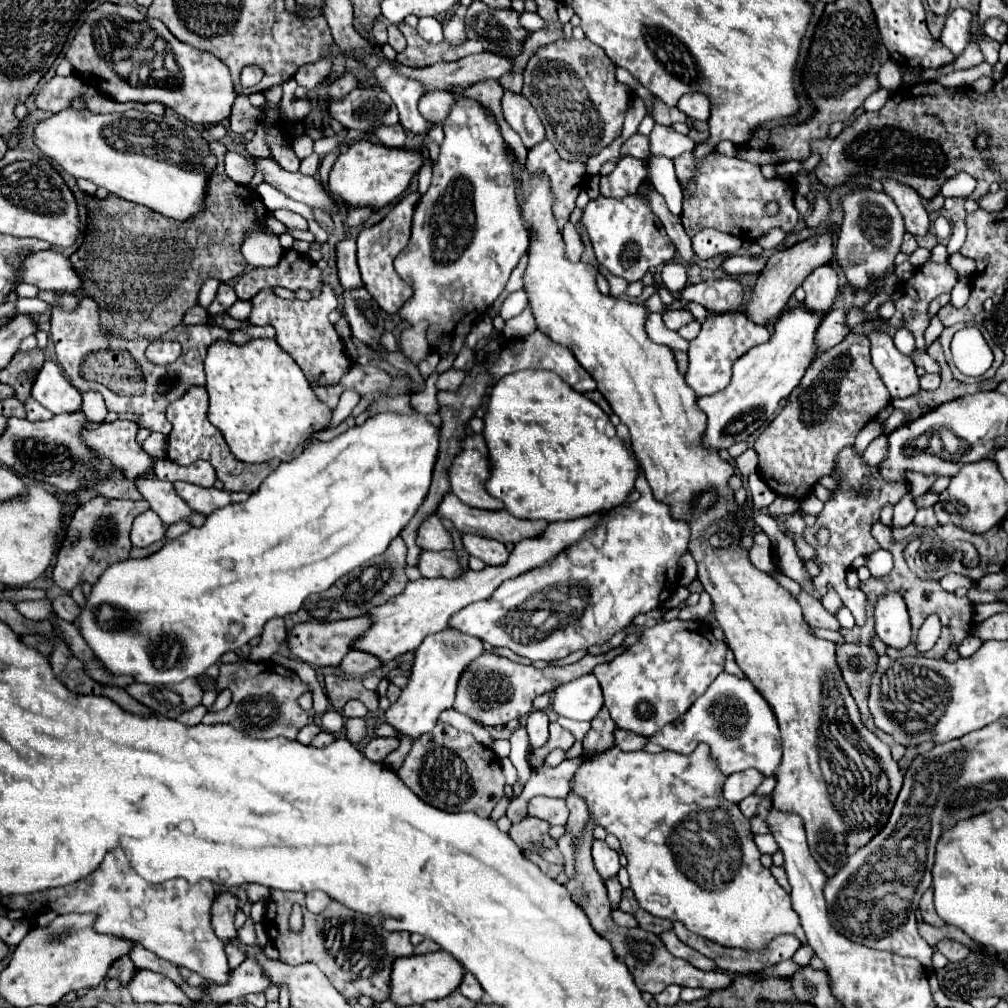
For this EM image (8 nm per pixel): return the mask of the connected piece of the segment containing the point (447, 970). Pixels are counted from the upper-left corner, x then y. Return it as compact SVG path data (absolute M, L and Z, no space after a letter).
M446 950L422 954L422 956L400 956L392 964L392 974L390 974L390 1002L396 1006L412 1006L412 1004L424 1004L428 1000L440 1000L452 994L458 984L462 982L464 968L450 956Z

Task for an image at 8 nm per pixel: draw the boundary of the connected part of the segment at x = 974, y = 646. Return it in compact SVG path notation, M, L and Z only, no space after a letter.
M968 636L960 646L958 646L958 654L962 656L962 658L966 658L966 656L972 656L978 648L980 648L980 642L979 638L974 638L974 636Z

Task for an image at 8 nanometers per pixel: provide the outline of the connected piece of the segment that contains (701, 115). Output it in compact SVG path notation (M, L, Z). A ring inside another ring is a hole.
M690 92L690 94L680 98L678 108L690 118L708 120L708 116L710 116L710 98L702 96L702 92Z

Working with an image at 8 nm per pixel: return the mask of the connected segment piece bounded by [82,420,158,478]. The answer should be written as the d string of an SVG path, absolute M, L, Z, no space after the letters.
M130 420L104 422L96 430L82 430L82 440L92 452L106 456L126 478L136 478L158 462L136 442L134 422Z

